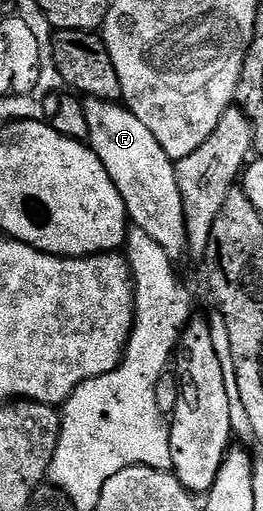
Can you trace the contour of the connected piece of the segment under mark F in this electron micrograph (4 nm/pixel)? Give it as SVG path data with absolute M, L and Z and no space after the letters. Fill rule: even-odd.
M86 97L84 104L87 112L88 145L92 146L94 152L99 156L103 168L107 168L115 188L119 188L125 201L125 210L129 213L130 223L143 228L157 244L168 252L170 258L180 259L180 254L186 253L189 241L183 216L183 196L179 192L174 159L169 158L167 152L163 152L159 140L155 140L155 136L151 136L147 124L143 124L143 120L139 120L139 116L132 114L128 106L121 102L108 102L102 98L91 97Z

